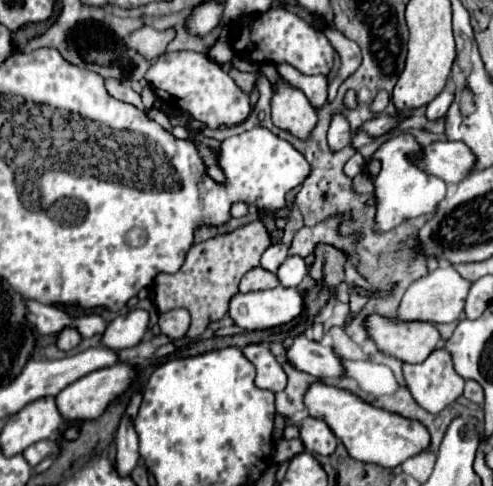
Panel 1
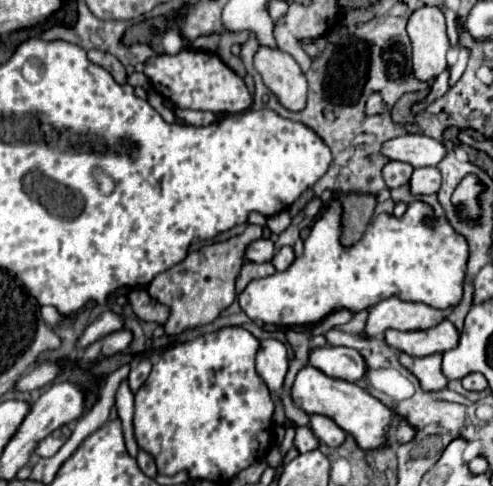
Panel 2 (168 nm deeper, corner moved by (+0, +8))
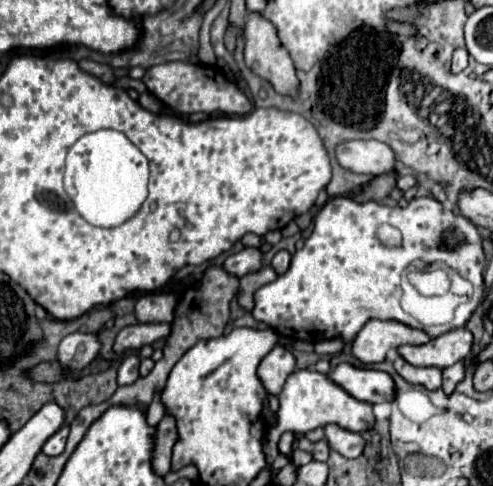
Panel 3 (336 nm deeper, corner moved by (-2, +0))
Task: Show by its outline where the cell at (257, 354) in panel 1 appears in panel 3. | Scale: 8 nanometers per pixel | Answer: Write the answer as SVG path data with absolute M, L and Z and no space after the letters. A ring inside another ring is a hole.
M275 346L259 364L259 378L265 390L277 396L287 380L287 376L295 370L295 356L291 350L283 346Z

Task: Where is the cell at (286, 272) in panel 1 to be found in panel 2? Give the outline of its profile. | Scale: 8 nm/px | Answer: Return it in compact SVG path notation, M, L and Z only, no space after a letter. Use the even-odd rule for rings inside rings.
M283 246L283 248L275 254L275 258L271 260L271 264L273 264L279 272L283 272L285 268L289 268L289 264L293 264L293 260L295 260L293 248L291 248L291 246Z

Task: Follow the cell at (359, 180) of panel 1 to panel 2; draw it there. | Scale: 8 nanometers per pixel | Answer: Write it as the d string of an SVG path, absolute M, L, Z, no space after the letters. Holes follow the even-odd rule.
M389 160L383 166L383 180L385 180L387 188L397 188L397 186L403 186L403 184L409 182L411 172L413 172L413 166L411 164Z

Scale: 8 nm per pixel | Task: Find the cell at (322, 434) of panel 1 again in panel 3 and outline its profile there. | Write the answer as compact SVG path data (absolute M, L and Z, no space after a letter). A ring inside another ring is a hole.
M327 424L325 426L325 436L327 436L329 446L345 458L359 458L363 454L365 438L359 432L339 428L337 424Z

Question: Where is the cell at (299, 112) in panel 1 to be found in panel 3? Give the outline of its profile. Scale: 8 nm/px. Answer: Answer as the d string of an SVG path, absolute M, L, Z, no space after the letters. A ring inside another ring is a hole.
M247 12L245 18L245 26L243 26L243 40L245 40L245 64L259 74L261 78L269 80L273 84L273 88L279 94L289 94L289 96L297 96L299 90L299 80L295 76L295 66L293 60L287 52L287 48L281 44L275 26L259 12Z

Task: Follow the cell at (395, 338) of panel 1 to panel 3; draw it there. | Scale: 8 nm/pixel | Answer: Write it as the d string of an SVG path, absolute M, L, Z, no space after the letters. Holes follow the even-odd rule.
M457 328L441 334L421 346L399 346L399 354L413 366L447 368L467 358L471 352L473 334L467 328Z

